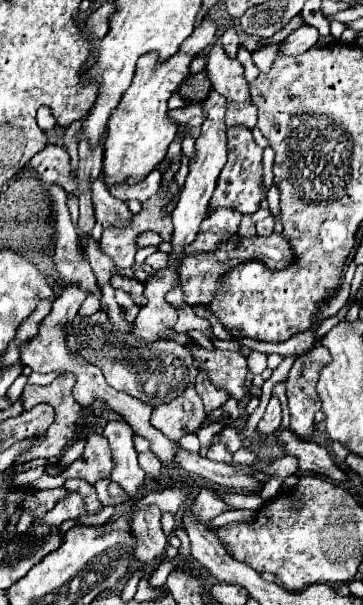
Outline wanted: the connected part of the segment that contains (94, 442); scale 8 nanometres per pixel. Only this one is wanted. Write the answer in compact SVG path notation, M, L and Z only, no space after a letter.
M86 425L80 427L80 433L86 439L86 449L84 453L68 467L64 469L60 475L48 475L44 473L36 483L34 489L52 489L52 487L64 487L66 479L86 479L88 483L96 483L102 475L110 475L112 471L112 455L110 455L110 447L108 441L104 439L104 435L90 431Z

